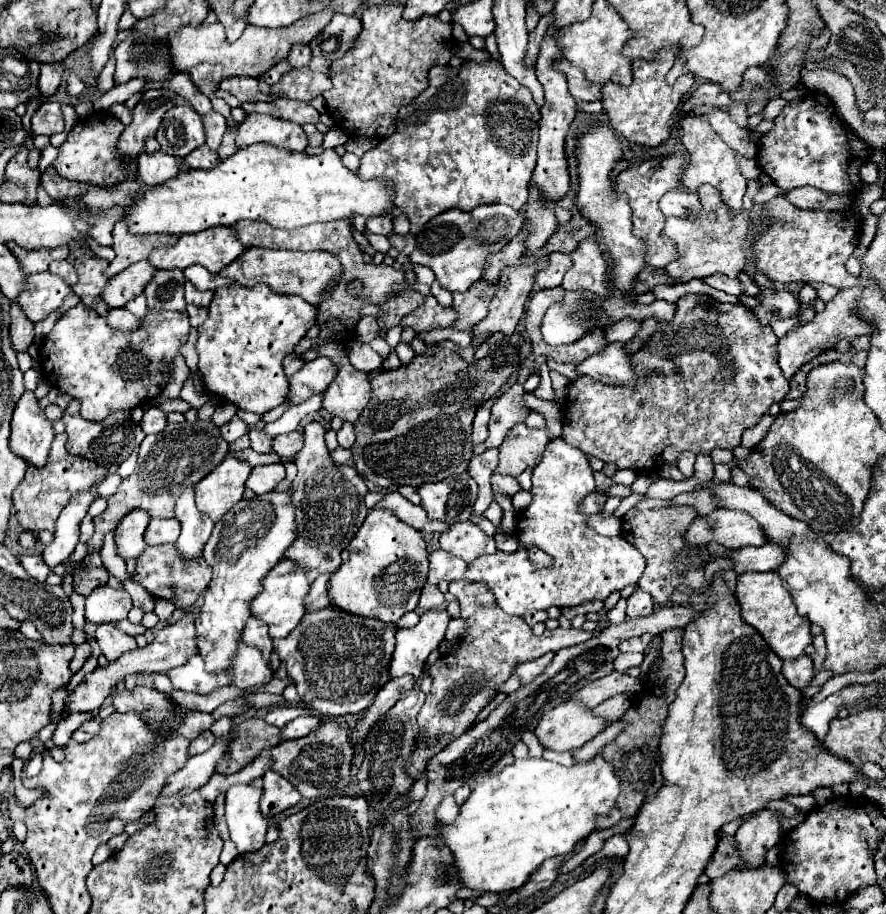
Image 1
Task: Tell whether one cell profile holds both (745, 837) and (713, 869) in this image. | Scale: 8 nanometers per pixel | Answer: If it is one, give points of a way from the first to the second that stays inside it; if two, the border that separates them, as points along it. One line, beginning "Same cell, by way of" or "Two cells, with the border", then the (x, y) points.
Two cells, with the border (734, 836), (736, 841), (736, 848), (740, 855), (740, 862), (743, 863), (743, 865), (745, 865), (746, 868)

